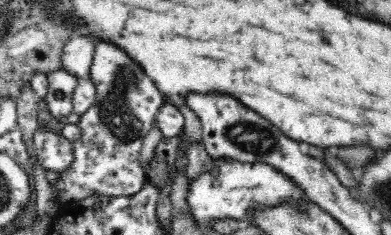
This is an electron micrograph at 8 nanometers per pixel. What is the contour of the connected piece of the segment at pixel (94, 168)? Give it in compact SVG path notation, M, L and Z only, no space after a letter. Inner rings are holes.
M98 39L95 43L93 63L89 73L96 95L94 103L80 117L81 136L73 142L73 164L70 173L59 177L56 187L60 190L60 205L82 199L90 193L98 195L134 195L141 190L142 183L148 177L139 162L144 138L152 129L157 113L164 103L162 94L156 88L154 80L146 75L140 64L136 63L125 49L115 43Z

